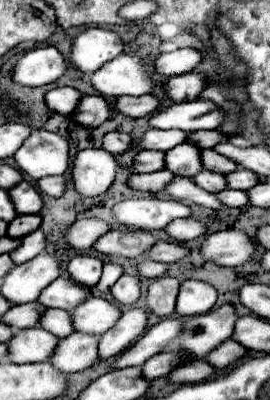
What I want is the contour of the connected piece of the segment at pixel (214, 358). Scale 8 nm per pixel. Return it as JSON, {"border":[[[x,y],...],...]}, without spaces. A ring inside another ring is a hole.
{"border":[[[225,340],[213,352],[209,352],[207,356],[203,356],[199,360],[205,360],[207,364],[211,364],[217,370],[223,370],[229,364],[233,364],[237,358],[241,358],[243,354],[245,354],[245,348],[241,344],[237,344],[235,340]]]}

